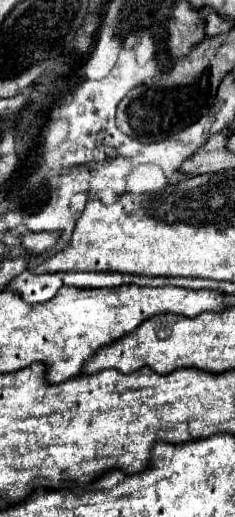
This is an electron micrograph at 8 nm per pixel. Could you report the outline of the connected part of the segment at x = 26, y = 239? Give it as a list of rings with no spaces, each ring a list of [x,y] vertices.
[[[28,232],[26,236],[22,236],[22,246],[28,252],[38,254],[38,252],[46,252],[48,248],[52,248],[56,240],[58,240],[58,234],[52,234],[52,232],[38,232],[38,234]]]

